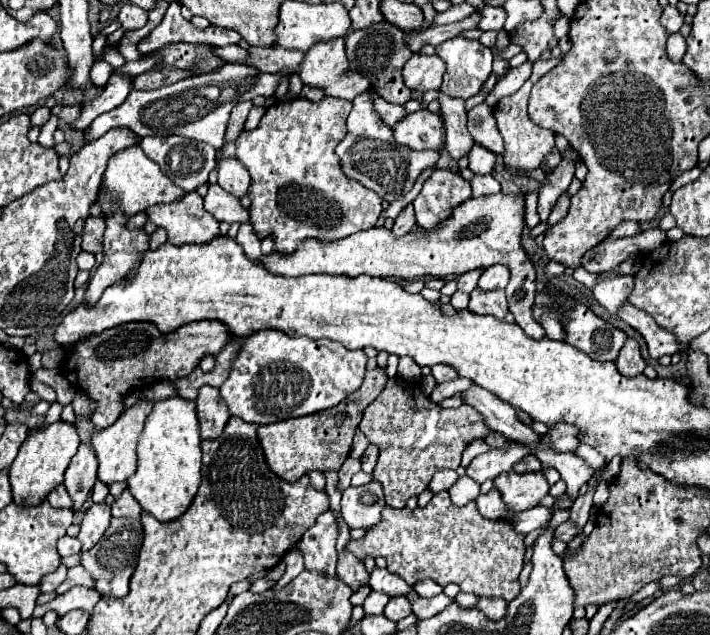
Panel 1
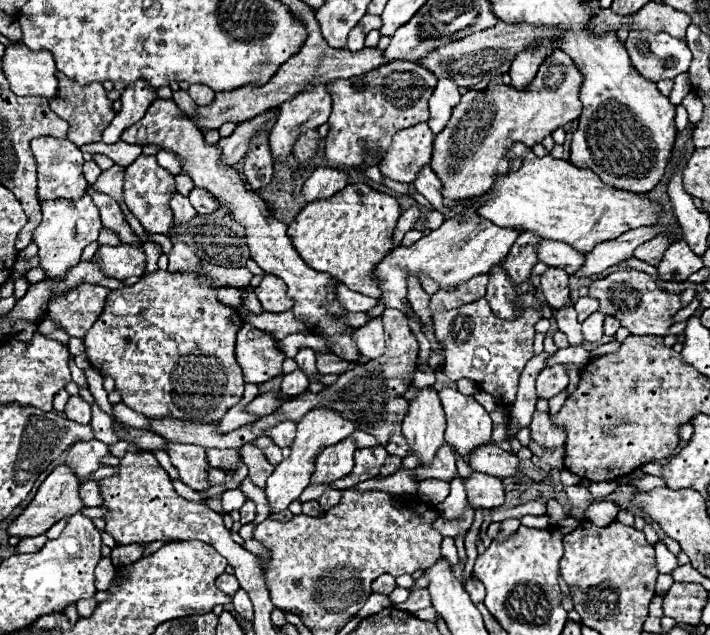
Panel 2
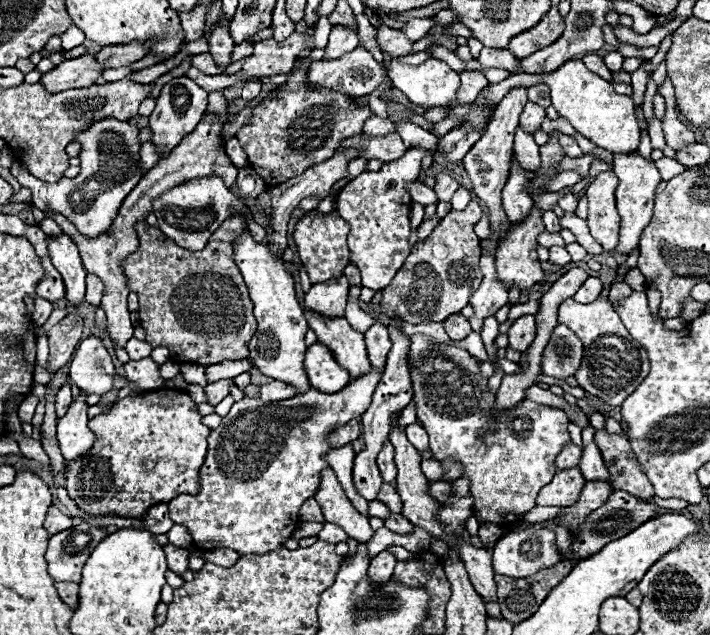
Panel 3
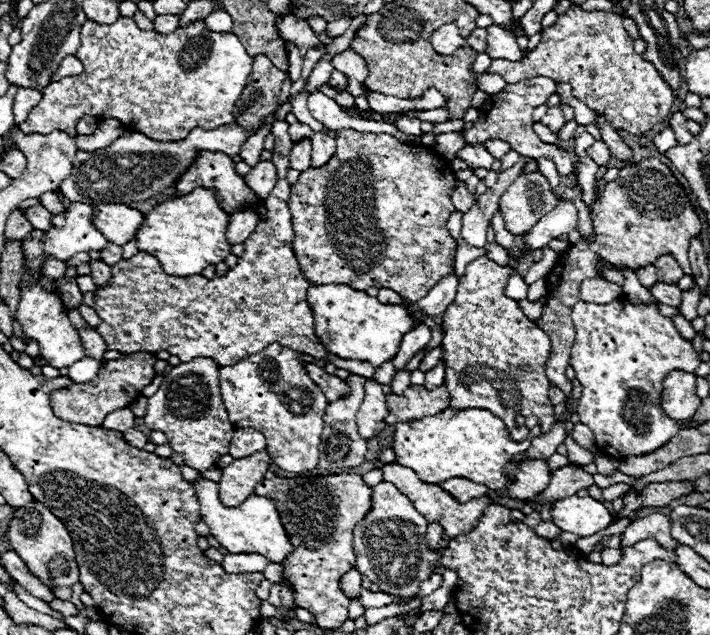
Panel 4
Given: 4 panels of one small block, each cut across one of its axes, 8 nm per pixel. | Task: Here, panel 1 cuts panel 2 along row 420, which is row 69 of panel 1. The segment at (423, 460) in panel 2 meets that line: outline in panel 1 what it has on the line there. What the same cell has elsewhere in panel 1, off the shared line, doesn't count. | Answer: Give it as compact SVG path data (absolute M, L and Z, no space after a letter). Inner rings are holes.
M412 54L412 58L404 66L404 82L414 92L438 90L444 76L444 62L438 56L426 54Z

